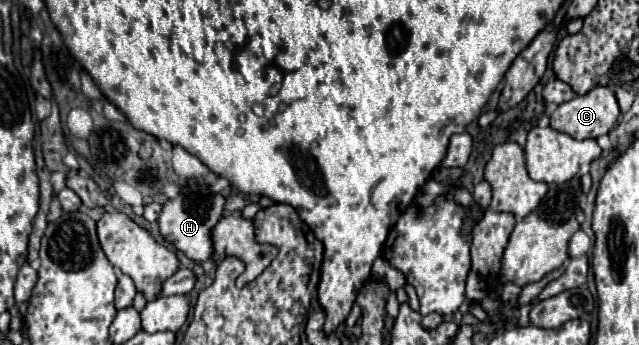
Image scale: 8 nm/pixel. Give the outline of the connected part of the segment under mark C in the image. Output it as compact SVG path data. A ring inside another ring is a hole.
M595 86L583 96L575 96L569 102L559 104L549 120L551 128L569 134L575 140L599 138L609 134L619 116L619 104L613 90Z

